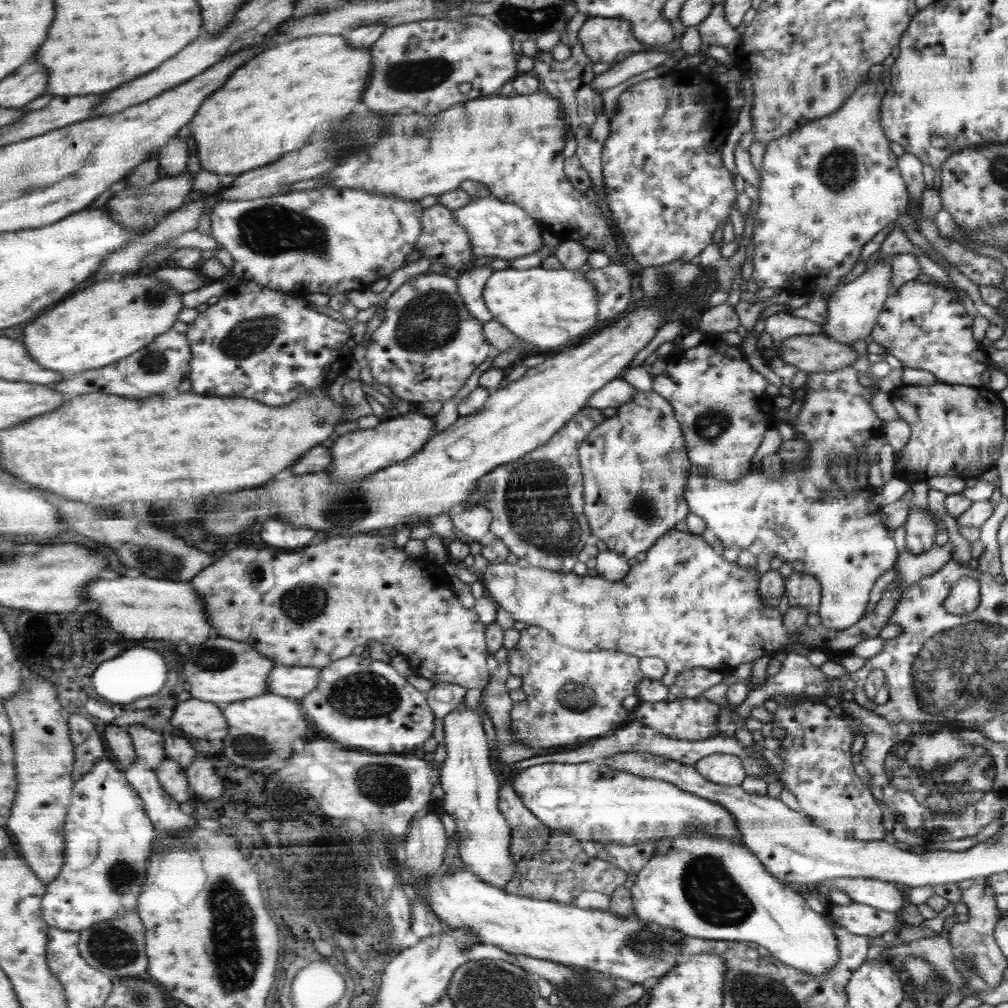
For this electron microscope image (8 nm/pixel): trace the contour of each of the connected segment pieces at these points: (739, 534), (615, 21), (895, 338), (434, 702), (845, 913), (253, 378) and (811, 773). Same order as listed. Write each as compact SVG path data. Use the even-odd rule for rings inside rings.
M847 367L838 371L833 372L820 372L810 374L806 387L799 393L801 401L803 402L802 410L798 417L787 422L794 429L794 438L802 437L808 447L810 447L810 454L806 458L806 467L804 471L793 471L786 470L785 474L780 479L769 479L759 470L757 473L750 473L750 476L745 476L736 482L725 482L718 481L712 476L702 476L697 472L695 465L695 472L690 472L688 481L685 488L685 499L688 501L690 506L690 512L700 516L706 522L707 528L712 530L714 536L719 538L724 548L733 548L738 552L738 567L754 567L758 562L758 558L766 557L769 562L778 554L783 562L788 562L792 565L794 571L804 571L808 574L814 575L821 586L821 599L818 610L818 615L822 619L822 625L826 628L834 630L842 630L853 627L854 624L858 623L863 619L863 615L866 613L866 606L868 606L868 600L870 600L870 592L874 588L874 583L882 574L887 570L890 570L894 564L896 564L896 558L898 558L898 550L894 546L894 540L892 540L892 534L895 530L888 530L885 522L879 518L880 507L874 505L871 501L870 492L864 492L868 488L868 471L869 466L872 464L866 454L866 448L864 443L866 441L877 438L876 432L880 428L880 420L876 418L876 414L870 408L870 400L872 394L868 392L868 387L860 386L858 380L856 380L856 370L853 367Z
M588 16L577 37L594 64L615 64L638 54L642 49L641 42L634 38L633 25L624 18Z
M917 279L889 296L869 341L884 347L904 368L928 370L940 383L983 386L981 376L992 364L983 346L972 338L972 316L954 291Z
M434 683L428 690L429 704L438 716L438 732L434 732L434 738L438 744L445 740L444 722L442 720L448 713L464 701L467 688L456 683Z
M856 901L848 905L830 904L828 914L836 925L858 936L882 936L884 932L894 929L898 922L895 912L886 912Z
M248 281L229 287L220 300L190 324L187 333L193 345L192 392L203 396L252 398L270 406L288 405L313 389L328 387L340 375L355 369L352 348L344 344L350 338L350 326L312 310L304 298L292 298L281 291Z
M804 696L789 697L791 706L778 704L774 712L771 712L772 728L782 728L784 739L780 741L778 758L782 760L782 772L780 772L781 783L784 790L794 794L798 801L800 811L810 816L815 824L820 824L822 829L842 839L853 839L860 841L882 841L886 836L886 830L882 826L882 812L876 806L876 800L872 798L872 792L864 785L858 776L854 774L852 764L852 728L850 720L844 718L844 714L834 714L826 704L816 704L810 698Z

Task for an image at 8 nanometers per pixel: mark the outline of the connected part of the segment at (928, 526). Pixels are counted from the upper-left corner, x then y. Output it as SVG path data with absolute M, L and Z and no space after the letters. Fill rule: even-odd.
M922 507L912 509L904 528L906 550L914 554L929 551L937 538L936 521L937 518L931 511L924 511Z

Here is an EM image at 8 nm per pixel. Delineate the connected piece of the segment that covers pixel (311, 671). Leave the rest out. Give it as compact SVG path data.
M276 665L269 675L269 692L302 699L321 682L321 667Z

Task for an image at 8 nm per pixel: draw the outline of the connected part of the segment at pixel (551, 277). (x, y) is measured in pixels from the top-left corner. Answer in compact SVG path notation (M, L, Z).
M546 264L526 270L509 266L494 271L485 287L484 297L494 320L540 352L568 344L574 346L574 342L578 345L582 338L596 333L598 328L600 304L597 288L582 271L554 269Z

